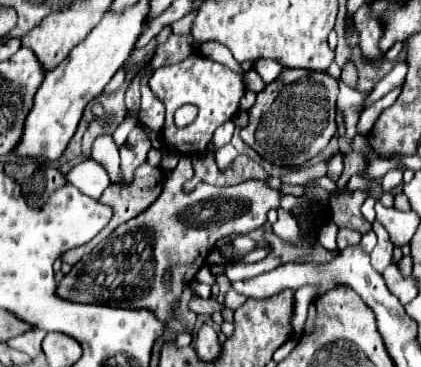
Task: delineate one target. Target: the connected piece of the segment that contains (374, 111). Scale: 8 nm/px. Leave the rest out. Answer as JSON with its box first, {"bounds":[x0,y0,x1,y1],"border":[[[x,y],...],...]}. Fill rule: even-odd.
{"bounds":[358,86,402,134],"border":[[[398,86],[398,88],[390,90],[384,98],[380,98],[380,100],[378,100],[378,102],[374,102],[374,104],[370,104],[370,106],[362,112],[360,122],[358,122],[358,132],[360,132],[360,134],[368,134],[368,132],[372,130],[374,120],[382,114],[382,110],[386,110],[392,102],[396,102],[396,98],[400,96],[400,90],[402,90],[402,86]]]}

